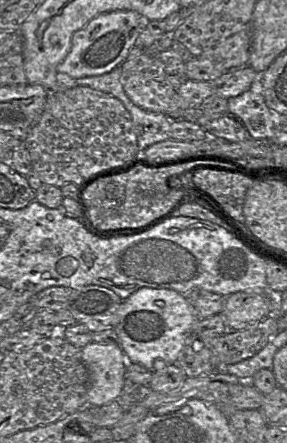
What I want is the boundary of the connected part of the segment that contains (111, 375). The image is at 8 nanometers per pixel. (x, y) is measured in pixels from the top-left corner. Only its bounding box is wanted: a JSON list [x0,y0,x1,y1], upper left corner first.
[81,342,127,406]

